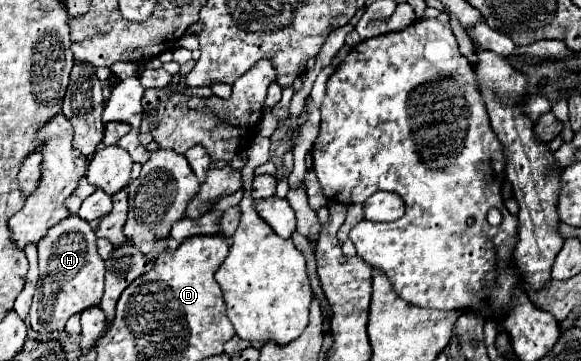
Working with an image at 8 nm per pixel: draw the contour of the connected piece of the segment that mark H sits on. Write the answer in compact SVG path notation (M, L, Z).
M69 215L49 227L39 241L39 281L29 313L29 323L37 333L45 335L63 329L73 313L99 303L103 295L105 265L97 253L95 239L97 237L85 219Z

